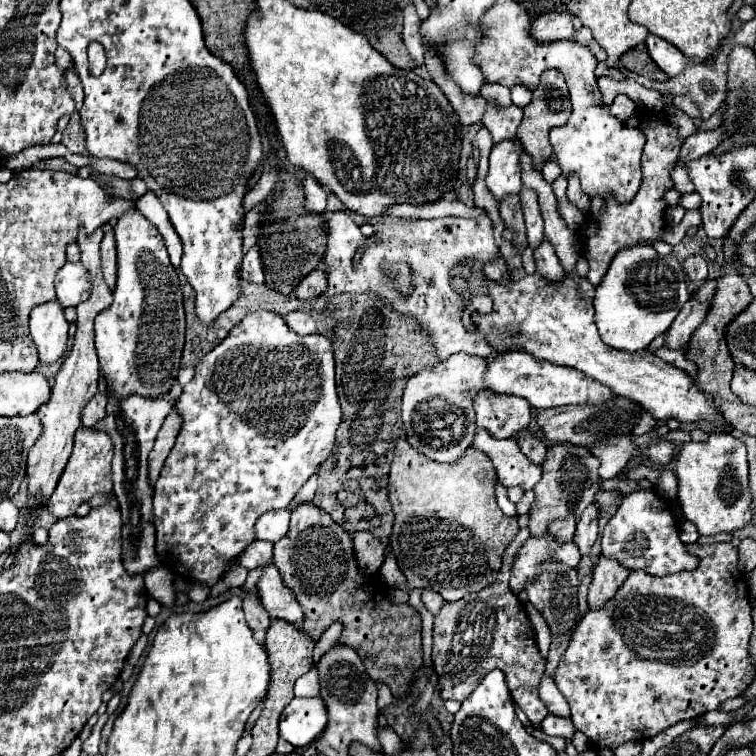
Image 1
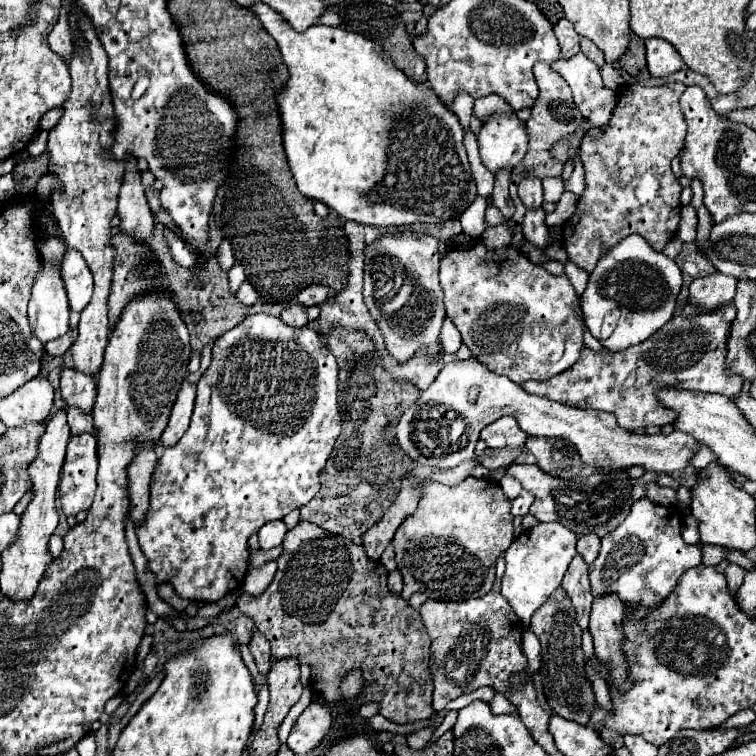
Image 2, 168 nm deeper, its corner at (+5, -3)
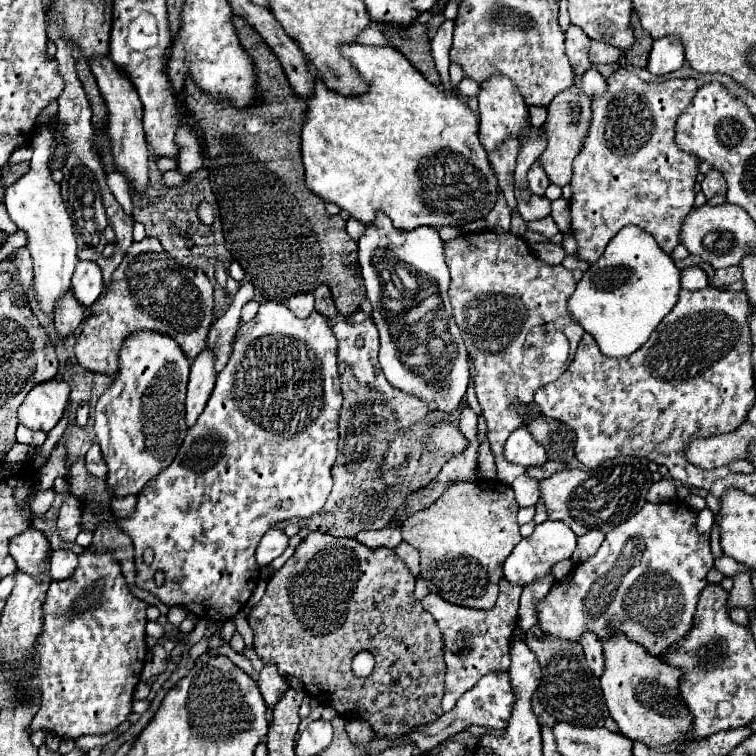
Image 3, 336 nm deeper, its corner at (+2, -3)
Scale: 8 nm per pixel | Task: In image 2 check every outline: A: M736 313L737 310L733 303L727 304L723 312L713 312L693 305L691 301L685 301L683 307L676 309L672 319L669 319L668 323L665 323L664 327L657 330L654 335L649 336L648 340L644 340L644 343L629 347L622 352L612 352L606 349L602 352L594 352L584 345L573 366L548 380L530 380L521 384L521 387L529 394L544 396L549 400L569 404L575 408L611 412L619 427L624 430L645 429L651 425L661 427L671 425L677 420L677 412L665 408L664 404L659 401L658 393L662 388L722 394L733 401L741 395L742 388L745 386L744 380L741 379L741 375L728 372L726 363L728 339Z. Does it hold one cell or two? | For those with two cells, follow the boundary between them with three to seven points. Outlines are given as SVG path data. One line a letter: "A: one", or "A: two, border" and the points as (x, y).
A: one

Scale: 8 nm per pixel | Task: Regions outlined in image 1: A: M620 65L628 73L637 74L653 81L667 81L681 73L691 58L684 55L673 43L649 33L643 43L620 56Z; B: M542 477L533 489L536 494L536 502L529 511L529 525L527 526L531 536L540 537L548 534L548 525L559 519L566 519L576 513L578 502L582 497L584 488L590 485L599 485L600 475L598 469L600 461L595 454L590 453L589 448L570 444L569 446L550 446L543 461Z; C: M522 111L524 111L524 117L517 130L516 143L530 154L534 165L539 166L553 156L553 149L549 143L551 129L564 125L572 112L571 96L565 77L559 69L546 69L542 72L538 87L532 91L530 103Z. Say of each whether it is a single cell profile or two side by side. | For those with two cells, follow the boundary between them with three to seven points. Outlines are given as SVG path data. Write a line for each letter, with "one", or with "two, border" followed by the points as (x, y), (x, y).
A: two, border (645, 42), (646, 50), (653, 62), (669, 77)
B: one
C: one

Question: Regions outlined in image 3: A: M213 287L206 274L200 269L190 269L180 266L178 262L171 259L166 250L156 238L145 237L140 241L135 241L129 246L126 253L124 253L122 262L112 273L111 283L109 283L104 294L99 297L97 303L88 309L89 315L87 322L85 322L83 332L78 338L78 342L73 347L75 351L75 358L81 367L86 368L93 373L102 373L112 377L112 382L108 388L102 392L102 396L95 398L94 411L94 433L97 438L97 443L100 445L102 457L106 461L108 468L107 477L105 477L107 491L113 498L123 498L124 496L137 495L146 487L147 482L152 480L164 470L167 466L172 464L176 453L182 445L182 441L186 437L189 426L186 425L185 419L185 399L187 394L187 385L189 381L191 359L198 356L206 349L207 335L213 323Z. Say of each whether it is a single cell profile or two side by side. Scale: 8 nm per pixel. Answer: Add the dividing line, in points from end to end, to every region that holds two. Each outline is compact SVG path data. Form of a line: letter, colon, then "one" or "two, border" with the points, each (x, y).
A: two, border (191, 358), (167, 334), (147, 329), (134, 330), (119, 347), (117, 368), (112, 377)

